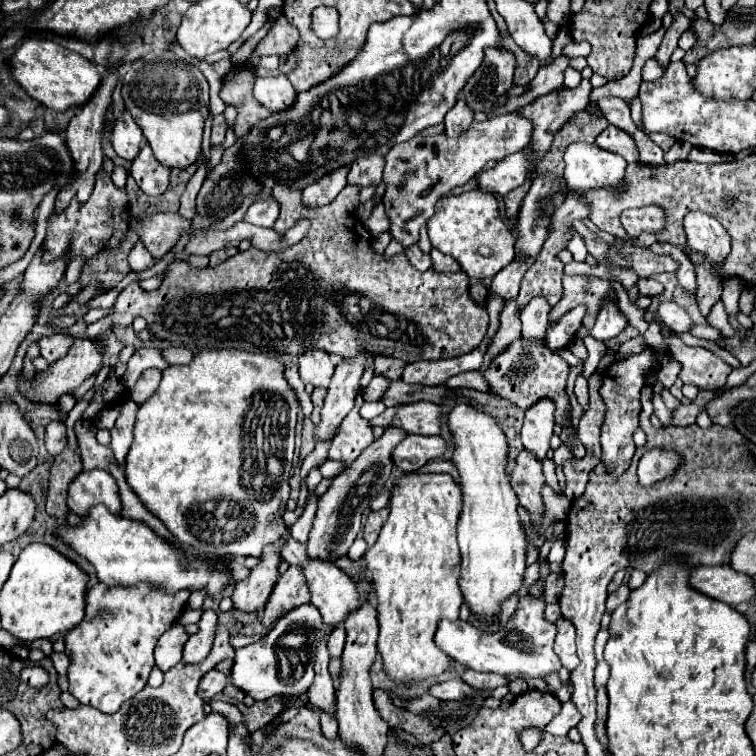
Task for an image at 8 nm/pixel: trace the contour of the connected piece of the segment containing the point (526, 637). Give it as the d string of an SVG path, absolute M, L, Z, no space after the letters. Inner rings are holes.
M531 594L519 596L515 612L509 616L507 624L495 632L475 628L467 620L457 620L457 622L441 620L435 632L435 644L453 660L477 672L545 678L549 672L559 672L563 666L553 650L557 628L553 622L545 618L545 606L547 604L543 598L533 598Z

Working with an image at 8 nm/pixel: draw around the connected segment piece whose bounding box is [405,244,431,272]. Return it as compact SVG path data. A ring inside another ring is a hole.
M415 244L413 248L409 248L409 250L405 250L405 256L409 258L411 266L417 268L417 270L421 270L421 272L425 272L425 270L431 268L431 258L429 258L429 254L421 252L421 250L417 248L417 244Z

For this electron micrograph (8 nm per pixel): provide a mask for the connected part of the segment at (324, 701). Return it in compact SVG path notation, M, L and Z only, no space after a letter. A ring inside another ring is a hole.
M321 642L319 650L317 650L315 680L313 680L313 684L307 692L307 698L315 708L335 716L335 704L337 704L335 702L335 688L333 688L333 680L331 680L331 674L327 670L327 666L329 666L329 654L327 654L325 642Z

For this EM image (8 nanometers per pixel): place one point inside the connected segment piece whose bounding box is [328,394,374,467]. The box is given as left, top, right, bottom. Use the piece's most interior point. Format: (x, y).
(354, 435)

